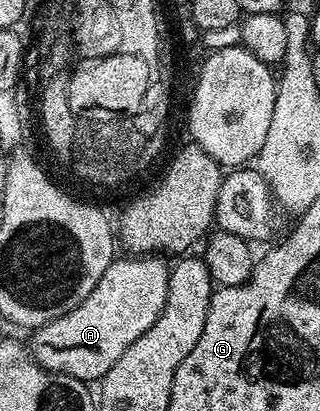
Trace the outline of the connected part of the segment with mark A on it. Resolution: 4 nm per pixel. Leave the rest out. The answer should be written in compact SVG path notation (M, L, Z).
M156 254L124 257L128 258L117 257L102 272L94 292L78 308L31 331L30 353L39 366L56 374L68 374L80 382L99 383L118 364L118 356L158 320L166 304L169 263Z

